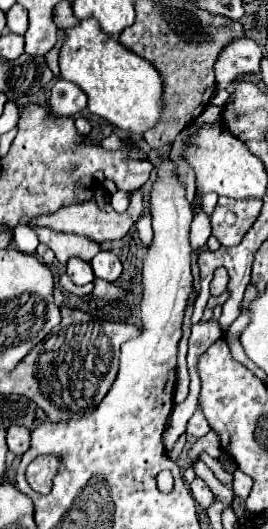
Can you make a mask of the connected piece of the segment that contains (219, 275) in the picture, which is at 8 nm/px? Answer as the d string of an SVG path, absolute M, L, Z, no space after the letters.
M217 268L215 276L211 280L211 296L221 296L225 292L225 288L227 288L227 280L229 280L227 270L225 268Z

